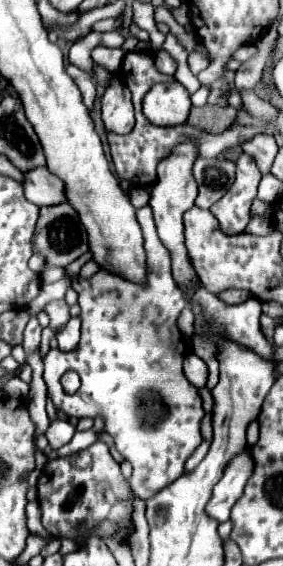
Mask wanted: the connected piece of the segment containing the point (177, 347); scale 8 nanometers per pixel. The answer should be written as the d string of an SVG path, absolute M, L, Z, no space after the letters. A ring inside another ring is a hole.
M142 207L136 211L138 223L144 233L144 247L148 253L148 287L126 283L118 275L100 269L90 279L74 277L72 287L78 293L78 305L82 309L82 339L78 349L62 353L52 349L46 353L44 361L44 381L48 385L48 397L52 399L54 407L68 417L82 417L82 415L104 415L106 417L106 431L114 439L116 449L130 461L134 473L130 479L132 491L140 499L150 499L154 493L170 485L182 475L184 461L194 453L194 449L202 443L200 421L204 417L202 399L198 389L184 377L182 361L186 355L184 337L178 331L176 319L186 307L182 301L182 291L176 285L170 269L170 253L158 241L156 225L152 219L152 209ZM66 371L76 371L80 375L80 389L74 395L68 395L62 389L60 377Z

